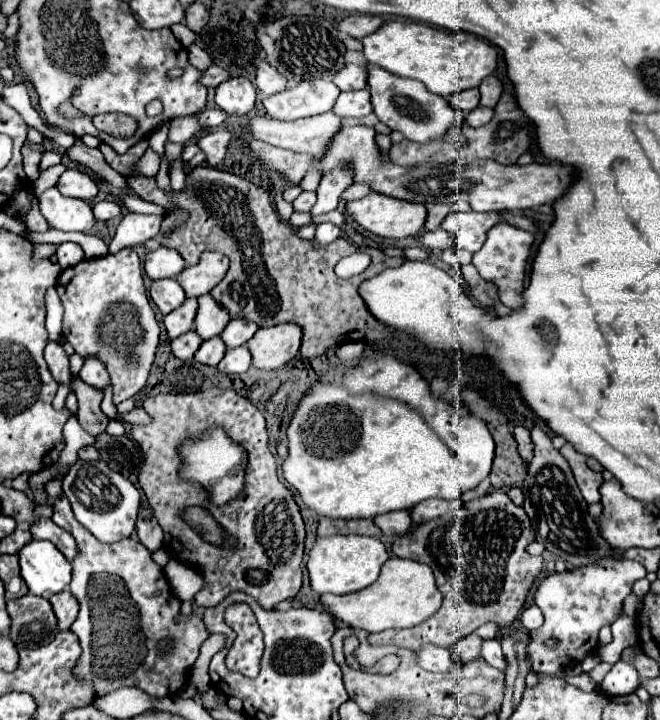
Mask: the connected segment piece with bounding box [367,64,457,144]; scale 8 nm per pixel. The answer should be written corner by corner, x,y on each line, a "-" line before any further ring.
367,64
367,86
371,92
373,112
391,130
403,132
407,140
425,144
433,138
443,136
451,126
457,124
457,112
449,108
449,102
437,94
427,92
427,88
417,80
407,80
385,72
373,64

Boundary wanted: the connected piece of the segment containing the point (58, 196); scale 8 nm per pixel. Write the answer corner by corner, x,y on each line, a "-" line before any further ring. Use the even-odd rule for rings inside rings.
55,186
39,196
39,208
49,226
61,232
89,232
95,226
91,206
79,198
63,196

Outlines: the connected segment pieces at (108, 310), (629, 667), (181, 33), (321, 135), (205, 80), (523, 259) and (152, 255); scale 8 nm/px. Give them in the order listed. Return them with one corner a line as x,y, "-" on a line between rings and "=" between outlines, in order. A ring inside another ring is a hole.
123,248
117,254
83,260
77,266
63,270
59,279
55,288
57,288
63,308
65,308
65,316
63,316
65,340
69,340
71,346
75,348
75,352
79,352
81,356
95,354
95,356
101,356
101,360
105,360
109,376
111,376
111,384
113,384
113,404
119,404
121,400
131,398
145,386
149,368
153,362
151,356
155,356
155,348
159,344
159,324
157,324
153,308
149,306
149,300
145,296
139,256
131,248
-
115,308
119,308
119,322
105,322
105,316
113,314
=
619,660
601,682
601,692
607,696
623,696
635,692
639,686
639,674
633,662
=
179,22
179,24
173,24
171,26
171,32
175,34
175,38
187,48
187,46
191,46
193,42
195,42
195,34
183,24
183,22
=
325,112
325,114
319,114
319,116
311,116
311,118
299,118
299,120
293,120
293,122
275,120
275,118
269,118
269,116
255,116
247,122
243,132
245,132
247,138
263,140
263,142
273,144
277,148
287,148
287,150
309,152
309,154
321,156
321,152
327,148
327,142
333,138
333,134
337,132
339,126
341,126
341,118
335,116
333,112
=
211,64
207,70
203,70
199,82
201,82
203,86
207,86
207,88
217,88
227,76
229,76
229,74
227,74
225,70
221,70
221,68
217,68
215,64
=
495,224
489,232
487,232
487,240
483,244
483,248
479,252
473,254
473,266
479,270
479,274
493,282
497,286
497,294
499,300
507,306
507,308
519,308
521,306
521,290
525,288
525,268
527,268
527,258
529,258
529,250
533,244
533,234
513,228
509,224
=
157,248
147,252
145,256
145,272
151,280
159,278
175,278
185,268
185,260
179,256
177,250
171,248

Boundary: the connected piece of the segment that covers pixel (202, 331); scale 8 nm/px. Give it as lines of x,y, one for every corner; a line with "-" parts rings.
211,294
199,296
199,310
197,310
197,318
195,318
195,330
203,340
221,334
229,320
231,318
229,318
227,308
217,304

